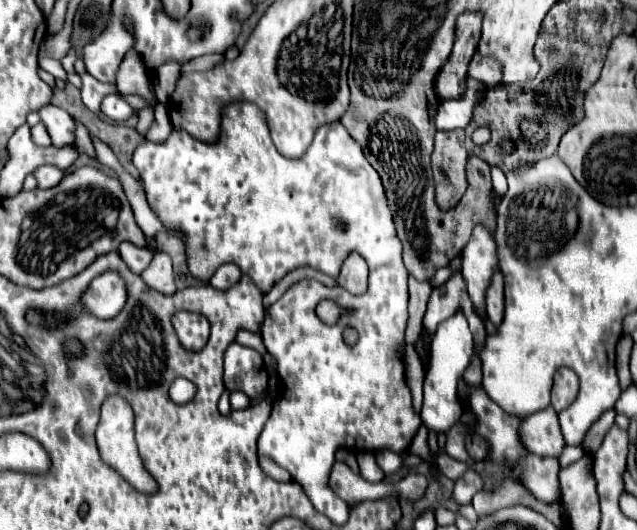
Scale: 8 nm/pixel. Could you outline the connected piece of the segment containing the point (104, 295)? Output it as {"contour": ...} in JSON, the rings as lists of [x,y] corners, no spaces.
{"contour":[[[105,271],[89,285],[83,301],[97,319],[113,319],[127,301],[127,285],[117,271]]]}

